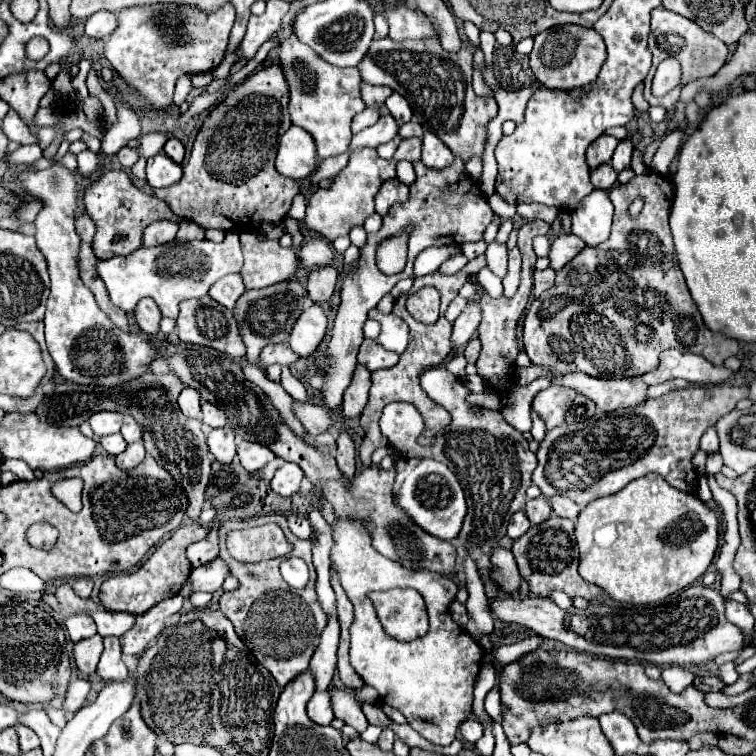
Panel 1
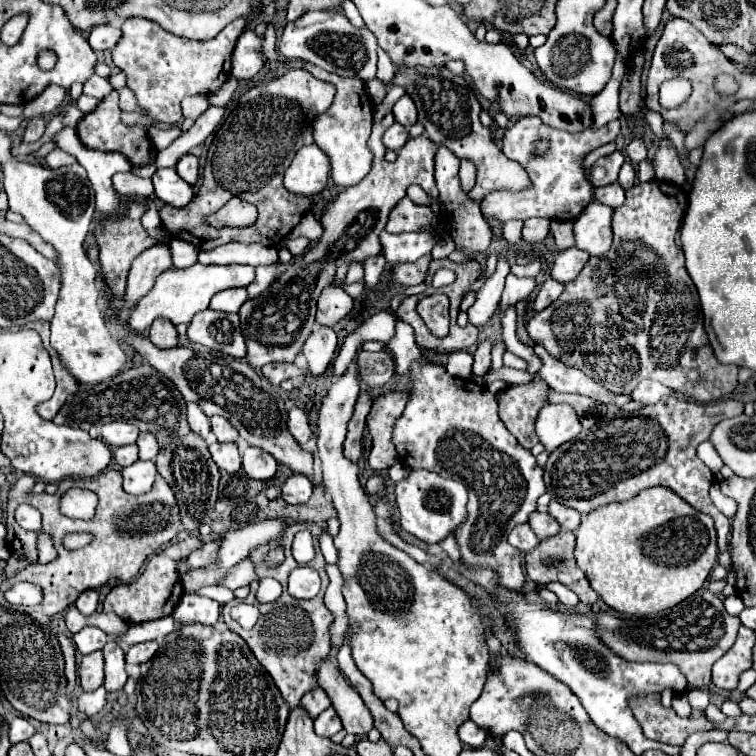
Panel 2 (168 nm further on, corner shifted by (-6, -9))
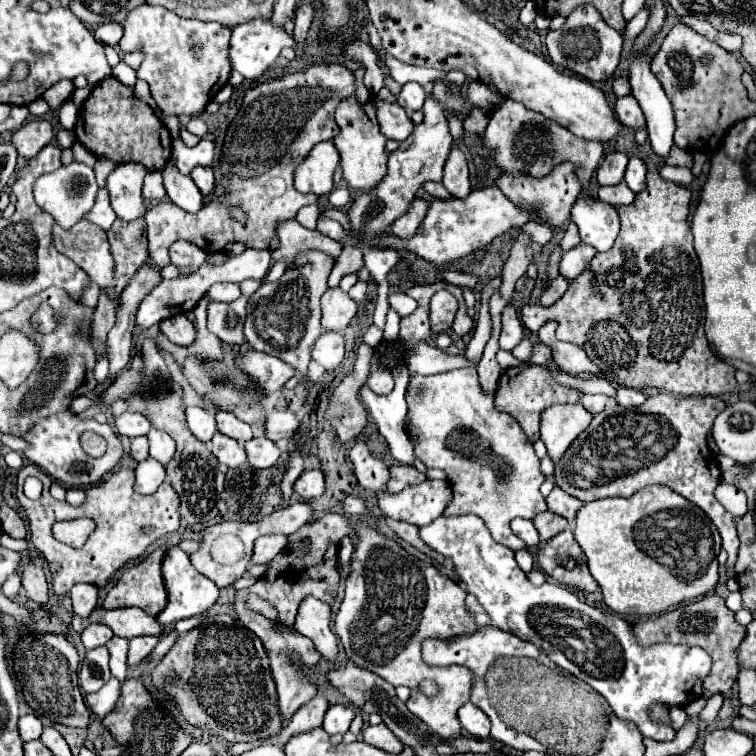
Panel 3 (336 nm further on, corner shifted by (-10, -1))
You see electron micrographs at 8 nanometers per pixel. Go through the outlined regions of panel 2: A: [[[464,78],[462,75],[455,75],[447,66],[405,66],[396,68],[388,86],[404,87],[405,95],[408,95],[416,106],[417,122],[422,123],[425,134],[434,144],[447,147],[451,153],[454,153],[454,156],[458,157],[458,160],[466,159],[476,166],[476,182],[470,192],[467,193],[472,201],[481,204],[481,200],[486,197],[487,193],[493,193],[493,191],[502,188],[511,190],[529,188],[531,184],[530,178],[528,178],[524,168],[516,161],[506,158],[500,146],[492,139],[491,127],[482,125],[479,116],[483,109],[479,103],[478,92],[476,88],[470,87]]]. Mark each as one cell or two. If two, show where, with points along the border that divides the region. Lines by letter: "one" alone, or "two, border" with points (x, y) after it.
A: one

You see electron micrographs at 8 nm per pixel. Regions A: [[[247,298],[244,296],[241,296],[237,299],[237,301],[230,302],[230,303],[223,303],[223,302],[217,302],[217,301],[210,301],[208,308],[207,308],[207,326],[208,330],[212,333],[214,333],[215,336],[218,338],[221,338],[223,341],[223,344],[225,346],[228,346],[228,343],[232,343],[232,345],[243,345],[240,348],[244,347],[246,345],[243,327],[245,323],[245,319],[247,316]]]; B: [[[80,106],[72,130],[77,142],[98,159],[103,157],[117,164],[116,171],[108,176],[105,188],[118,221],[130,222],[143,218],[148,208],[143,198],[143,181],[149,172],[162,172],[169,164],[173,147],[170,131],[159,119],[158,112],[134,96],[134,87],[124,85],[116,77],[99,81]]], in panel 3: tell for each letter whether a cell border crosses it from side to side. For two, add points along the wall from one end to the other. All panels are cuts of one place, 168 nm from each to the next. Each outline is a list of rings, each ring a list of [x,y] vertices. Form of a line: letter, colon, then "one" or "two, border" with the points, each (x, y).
A: one
B: two, border (117, 165), (131, 161), (139, 163), (148, 172)

